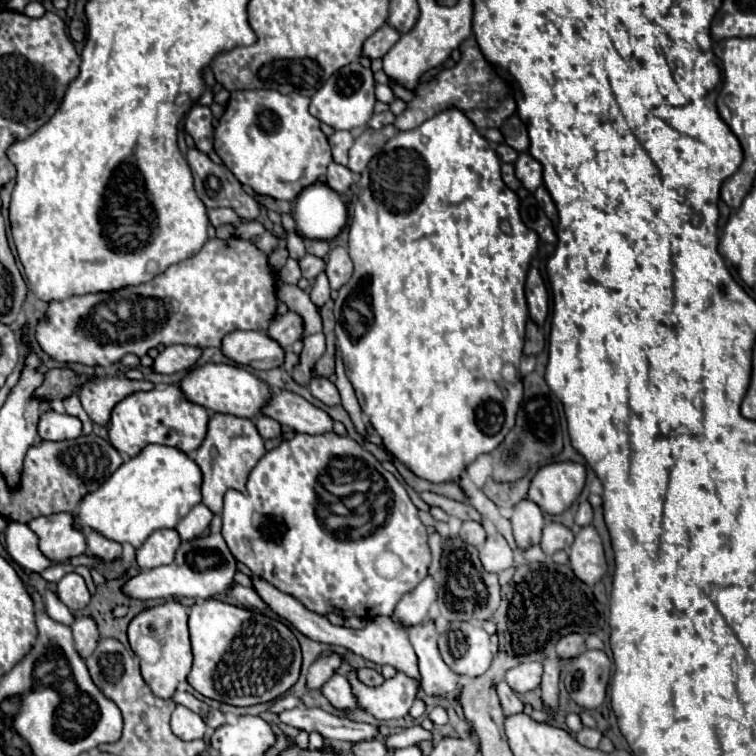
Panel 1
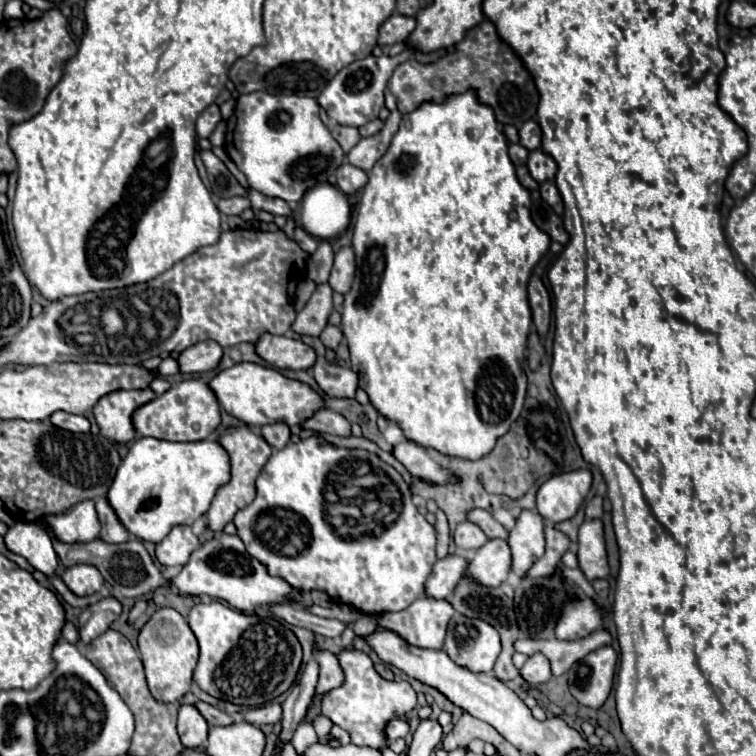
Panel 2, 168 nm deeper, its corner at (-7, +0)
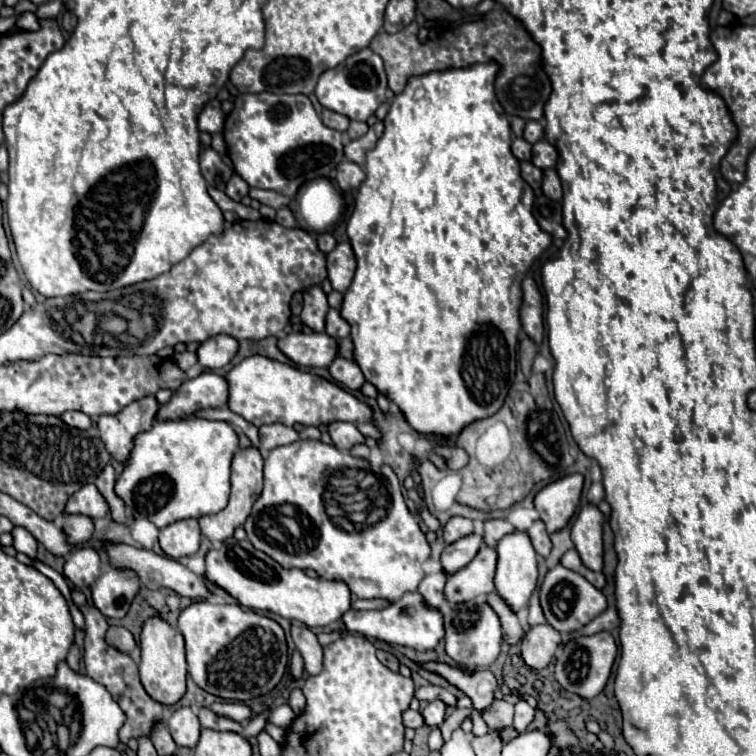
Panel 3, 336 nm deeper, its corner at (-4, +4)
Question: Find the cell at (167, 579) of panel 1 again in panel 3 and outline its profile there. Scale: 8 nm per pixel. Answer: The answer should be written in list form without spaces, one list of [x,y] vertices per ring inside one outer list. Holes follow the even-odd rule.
[[[225,539],[219,547],[211,547],[205,555],[205,579],[227,591],[239,601],[239,605],[253,611],[271,611],[291,621],[301,621],[307,627],[325,627],[341,619],[349,611],[349,589],[339,581],[311,579],[303,569],[285,571],[279,563],[257,551],[247,539]]]

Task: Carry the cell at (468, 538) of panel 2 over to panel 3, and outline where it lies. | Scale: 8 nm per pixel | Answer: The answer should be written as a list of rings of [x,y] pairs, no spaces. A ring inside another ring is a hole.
[[[451,517],[447,521],[447,525],[443,527],[443,539],[445,539],[445,543],[453,543],[453,541],[457,541],[461,537],[467,537],[473,531],[475,531],[475,527],[473,527],[473,521],[471,519]]]

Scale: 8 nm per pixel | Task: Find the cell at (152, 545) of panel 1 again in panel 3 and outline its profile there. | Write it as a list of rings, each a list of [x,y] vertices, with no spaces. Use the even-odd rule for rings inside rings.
[[[183,519],[167,525],[159,533],[159,545],[165,555],[173,559],[181,559],[197,553],[201,541],[201,531],[197,519]]]

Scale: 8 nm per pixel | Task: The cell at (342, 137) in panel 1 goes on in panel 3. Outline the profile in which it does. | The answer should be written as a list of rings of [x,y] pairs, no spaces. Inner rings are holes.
[[[329,109],[323,111],[321,119],[323,119],[323,123],[325,123],[327,127],[331,127],[331,129],[335,129],[335,131],[341,131],[341,133],[345,133],[347,127],[349,127],[349,119],[347,119],[345,115],[333,113],[333,111],[329,111]]]

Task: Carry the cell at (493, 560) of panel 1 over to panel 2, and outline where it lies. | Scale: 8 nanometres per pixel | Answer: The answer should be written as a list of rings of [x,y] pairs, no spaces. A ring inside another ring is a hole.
[[[504,539],[488,541],[474,553],[466,573],[474,583],[482,587],[498,587],[508,579],[510,561],[512,555]]]

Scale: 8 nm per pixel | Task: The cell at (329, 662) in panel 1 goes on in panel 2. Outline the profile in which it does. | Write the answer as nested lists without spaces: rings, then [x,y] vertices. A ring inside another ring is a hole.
[[[310,659],[306,663],[306,667],[302,669],[298,681],[290,687],[290,693],[288,693],[286,701],[282,703],[282,709],[284,709],[282,733],[280,733],[280,743],[282,745],[292,739],[300,719],[304,717],[304,713],[310,705],[310,699],[316,693],[316,681],[318,681],[318,665],[316,665],[314,659]]]

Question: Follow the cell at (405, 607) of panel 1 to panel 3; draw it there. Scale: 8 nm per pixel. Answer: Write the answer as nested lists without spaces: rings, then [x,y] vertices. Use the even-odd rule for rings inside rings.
[[[473,533],[473,535],[467,535],[467,537],[447,545],[445,551],[441,553],[441,569],[443,569],[443,573],[453,575],[459,569],[463,569],[477,555],[481,543],[483,543],[481,535]]]

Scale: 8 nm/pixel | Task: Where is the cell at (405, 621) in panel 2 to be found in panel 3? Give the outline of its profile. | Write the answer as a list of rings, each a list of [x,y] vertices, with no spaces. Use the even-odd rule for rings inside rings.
[[[431,573],[419,583],[419,593],[425,597],[425,605],[433,605],[433,609],[441,609],[445,605],[445,573]]]

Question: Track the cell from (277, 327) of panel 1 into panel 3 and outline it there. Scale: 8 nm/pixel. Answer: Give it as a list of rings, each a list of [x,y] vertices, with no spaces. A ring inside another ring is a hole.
[[[313,285],[303,293],[303,311],[301,311],[301,323],[311,327],[313,331],[325,329],[325,315],[329,311],[327,295],[321,285]]]

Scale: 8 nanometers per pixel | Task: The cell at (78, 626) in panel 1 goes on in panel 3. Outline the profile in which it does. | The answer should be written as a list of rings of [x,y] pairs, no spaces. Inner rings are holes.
[[[105,569],[101,577],[91,585],[91,601],[105,617],[125,617],[133,597],[139,591],[139,579],[135,573],[123,573],[117,569]]]

